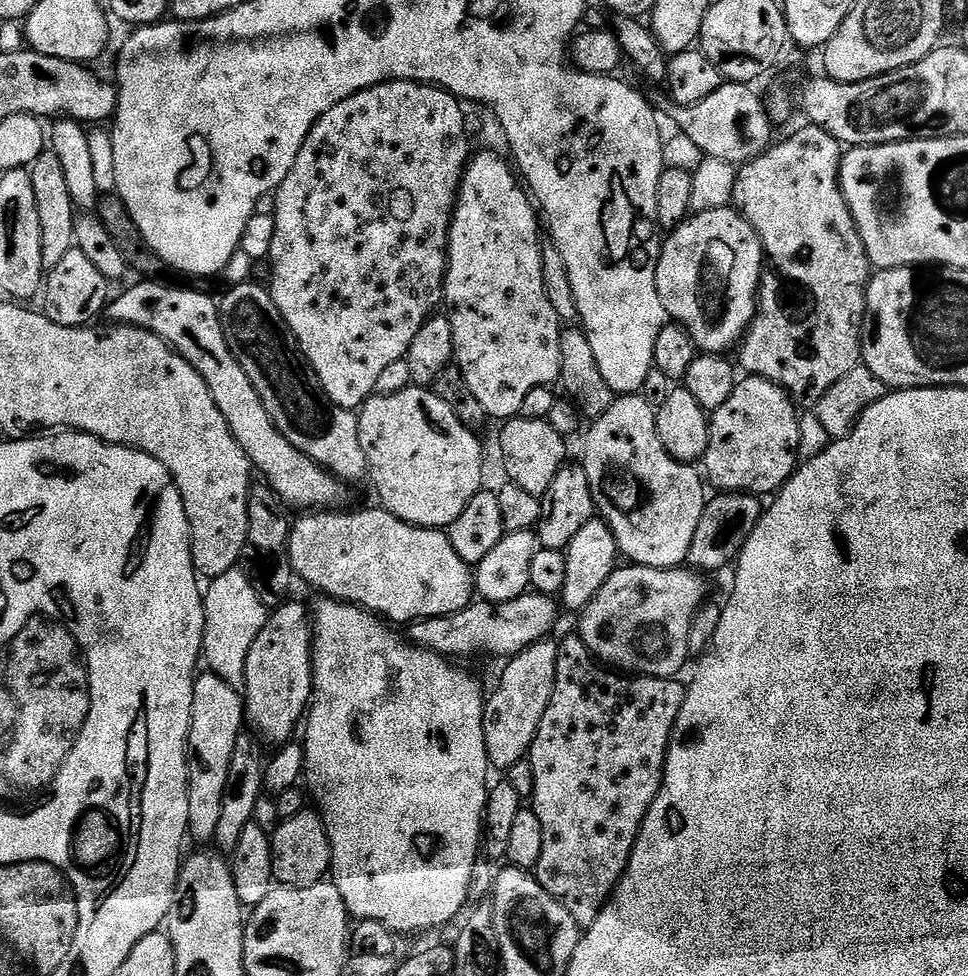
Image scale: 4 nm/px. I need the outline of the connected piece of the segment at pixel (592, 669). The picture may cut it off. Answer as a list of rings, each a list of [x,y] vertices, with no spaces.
[[[576,634],[561,639],[559,646],[554,694],[530,753],[534,770],[530,807],[538,814],[538,822],[542,822],[542,858],[536,863],[534,875],[574,918],[576,925],[586,930],[608,905],[616,885],[624,877],[640,825],[664,782],[668,744],[684,705],[686,688],[676,678],[638,675],[629,678],[617,674],[597,663]]]

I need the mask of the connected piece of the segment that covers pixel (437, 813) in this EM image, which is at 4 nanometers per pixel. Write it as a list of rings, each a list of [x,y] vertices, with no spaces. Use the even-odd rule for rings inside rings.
[[[320,598],[320,601],[316,605],[314,603],[311,605],[310,619],[312,621],[312,703],[308,705],[308,711],[306,713],[306,725],[308,724],[308,729],[305,730],[304,737],[302,737],[302,743],[304,745],[304,776],[306,777],[306,784],[308,780],[309,786],[312,787],[312,796],[316,799],[317,804],[315,804],[315,807],[319,811],[320,819],[324,822],[324,829],[328,831],[328,841],[332,847],[331,883],[335,884],[338,894],[342,894],[342,902],[346,902],[346,910],[348,911],[349,917],[355,918],[357,921],[378,924],[381,929],[387,930],[389,933],[396,932],[392,934],[404,934],[400,932],[428,932],[431,928],[440,928],[443,924],[450,923],[456,915],[459,917],[465,911],[466,905],[468,904],[467,890],[470,885],[471,870],[474,868],[475,860],[482,848],[484,807],[488,804],[488,789],[490,787],[490,779],[488,780],[490,765],[488,755],[486,754],[486,738],[484,737],[485,697],[483,695],[480,697],[479,686],[466,673],[459,672],[452,665],[455,663],[449,662],[445,657],[436,656],[433,652],[423,652],[420,648],[409,643],[407,639],[401,638],[399,640],[391,632],[393,629],[383,619],[373,616],[372,613],[366,612],[362,608],[358,608],[355,605],[342,604],[331,598]]]

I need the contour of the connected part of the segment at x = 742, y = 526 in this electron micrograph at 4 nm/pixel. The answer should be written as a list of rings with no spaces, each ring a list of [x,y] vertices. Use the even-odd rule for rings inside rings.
[[[730,492],[716,494],[709,499],[702,510],[702,518],[698,522],[698,530],[694,530],[694,542],[690,542],[687,563],[697,573],[720,572],[724,567],[731,565],[740,555],[740,549],[744,547],[744,539],[754,530],[754,526],[760,521],[762,504],[752,494]]]

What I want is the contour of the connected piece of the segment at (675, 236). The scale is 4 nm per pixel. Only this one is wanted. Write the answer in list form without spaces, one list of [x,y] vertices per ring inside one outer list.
[[[735,207],[711,208],[689,215],[667,233],[660,249],[656,285],[664,315],[688,331],[701,353],[731,353],[756,319],[763,268],[764,247]]]

